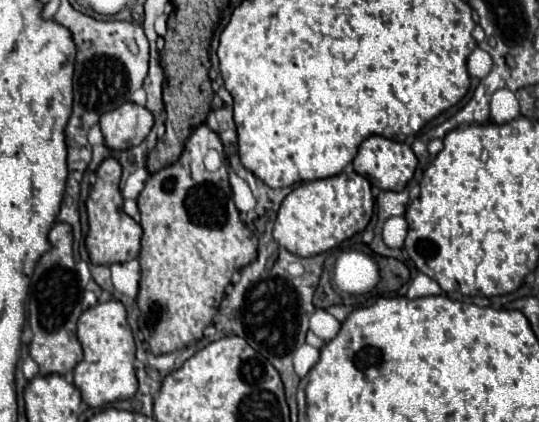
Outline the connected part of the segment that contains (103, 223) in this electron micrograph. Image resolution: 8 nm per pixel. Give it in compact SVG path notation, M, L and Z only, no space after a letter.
M104 159L102 165L96 171L96 183L90 191L90 197L86 201L86 211L88 211L88 237L86 237L86 247L90 253L90 261L94 265L114 265L114 263L126 263L132 261L140 255L140 239L142 239L142 227L128 217L122 211L122 195L120 195L120 173L122 167L116 159Z

